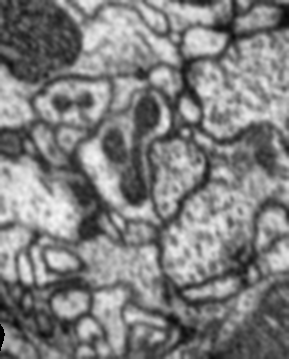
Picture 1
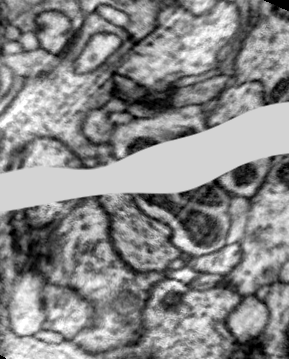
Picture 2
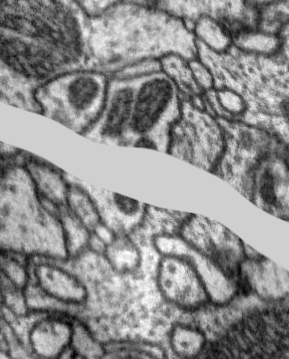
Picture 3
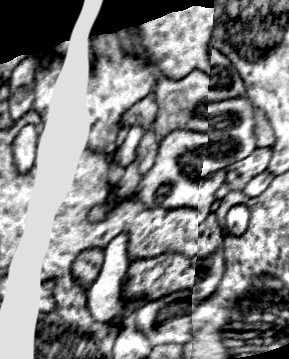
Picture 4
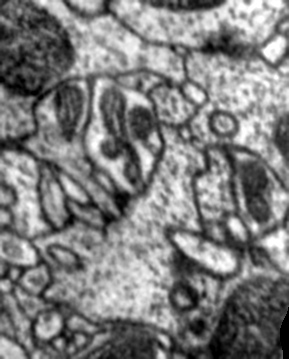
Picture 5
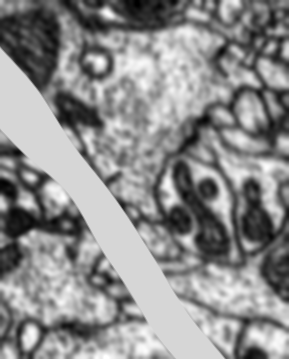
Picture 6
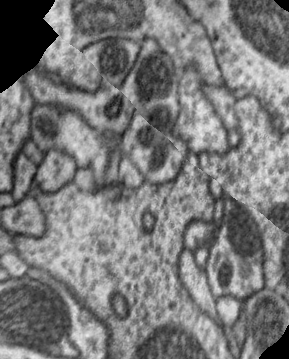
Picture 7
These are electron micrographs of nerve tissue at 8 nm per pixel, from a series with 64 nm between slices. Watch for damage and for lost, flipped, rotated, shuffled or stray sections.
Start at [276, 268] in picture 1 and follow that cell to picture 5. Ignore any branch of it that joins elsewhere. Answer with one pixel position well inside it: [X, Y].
[276, 244]

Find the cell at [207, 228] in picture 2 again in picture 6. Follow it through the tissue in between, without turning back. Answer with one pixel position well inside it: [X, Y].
[197, 205]

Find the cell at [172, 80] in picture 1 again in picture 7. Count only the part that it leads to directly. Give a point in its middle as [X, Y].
[198, 124]

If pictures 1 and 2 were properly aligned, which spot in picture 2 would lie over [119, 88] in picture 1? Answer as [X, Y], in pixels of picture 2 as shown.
[241, 210]

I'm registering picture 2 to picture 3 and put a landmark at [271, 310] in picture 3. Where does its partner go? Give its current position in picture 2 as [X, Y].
[1, 299]

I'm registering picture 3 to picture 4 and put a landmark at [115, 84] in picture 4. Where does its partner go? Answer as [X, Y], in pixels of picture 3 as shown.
[11, 199]

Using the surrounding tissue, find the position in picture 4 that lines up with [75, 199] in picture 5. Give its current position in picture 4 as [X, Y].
[126, 144]

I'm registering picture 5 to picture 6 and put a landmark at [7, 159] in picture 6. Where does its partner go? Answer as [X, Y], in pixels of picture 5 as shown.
[247, 240]

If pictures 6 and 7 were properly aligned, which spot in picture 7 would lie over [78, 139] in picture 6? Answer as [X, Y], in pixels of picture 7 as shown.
[177, 265]

